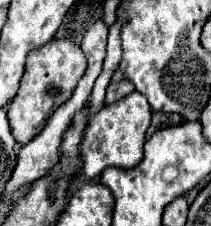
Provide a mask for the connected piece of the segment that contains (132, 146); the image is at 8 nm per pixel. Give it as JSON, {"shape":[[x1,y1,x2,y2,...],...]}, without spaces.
{"shape":[[137,91,123,97,121,101,115,101,113,105,105,105,103,111,95,113,89,119,89,125,85,129,85,139,81,145,85,179,93,179,101,175,105,167,131,169,139,165,143,159,143,143,149,125,151,125,151,107,147,99]]}

